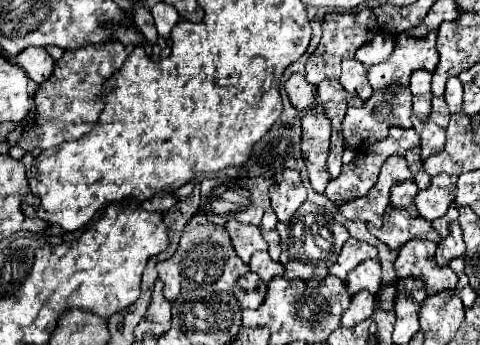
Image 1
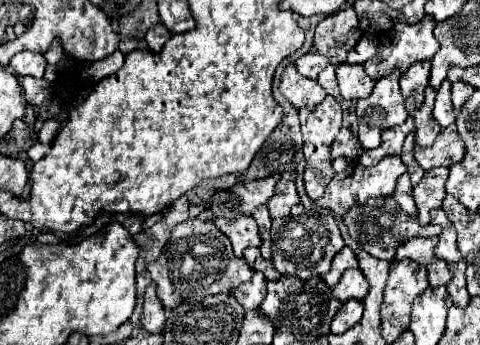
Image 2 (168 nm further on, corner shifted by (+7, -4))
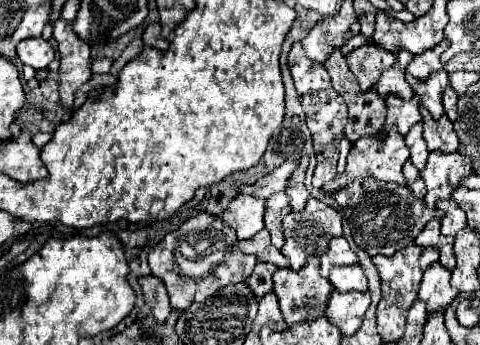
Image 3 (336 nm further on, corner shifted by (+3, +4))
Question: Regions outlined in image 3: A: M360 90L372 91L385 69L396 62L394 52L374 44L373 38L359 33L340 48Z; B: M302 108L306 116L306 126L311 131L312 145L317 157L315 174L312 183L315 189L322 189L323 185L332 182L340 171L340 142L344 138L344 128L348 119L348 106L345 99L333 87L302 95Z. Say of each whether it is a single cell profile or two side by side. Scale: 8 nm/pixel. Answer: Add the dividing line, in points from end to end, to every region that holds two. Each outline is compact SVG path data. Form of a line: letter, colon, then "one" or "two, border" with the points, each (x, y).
A: two, border (373, 43), (360, 45), (344, 55)
B: one

